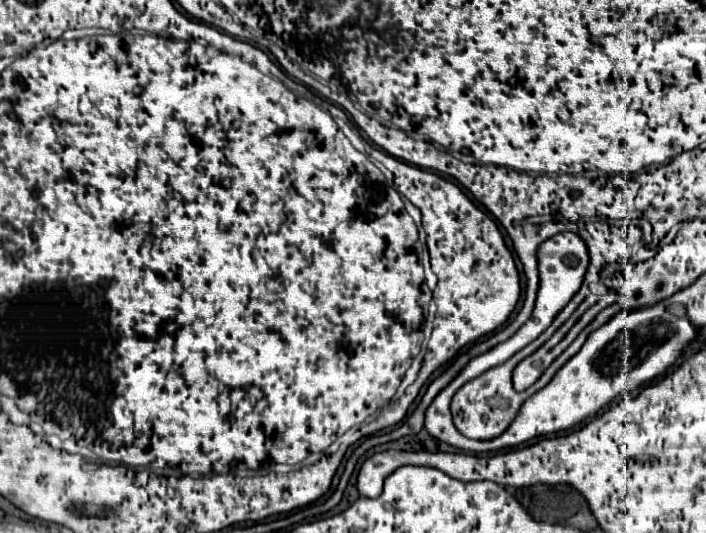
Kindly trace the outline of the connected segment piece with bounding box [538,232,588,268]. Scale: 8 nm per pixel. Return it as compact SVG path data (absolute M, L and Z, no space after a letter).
M562 232L538 246L538 268L550 268L550 256L588 256L588 250L580 236Z

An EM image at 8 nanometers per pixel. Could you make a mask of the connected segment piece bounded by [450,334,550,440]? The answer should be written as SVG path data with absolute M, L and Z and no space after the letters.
M540 334L532 344L528 344L526 348L522 348L520 352L516 352L510 360L506 360L504 364L490 368L488 372L480 374L478 378L466 382L452 398L450 410L452 410L452 420L454 426L460 434L464 434L466 438L476 438L476 440L492 440L498 434L502 434L510 422L516 418L520 406L524 404L524 400L528 396L532 396L534 390L526 390L526 392L516 392L512 388L512 370L518 364L518 360L524 360L528 354L536 352L550 336L548 334Z

